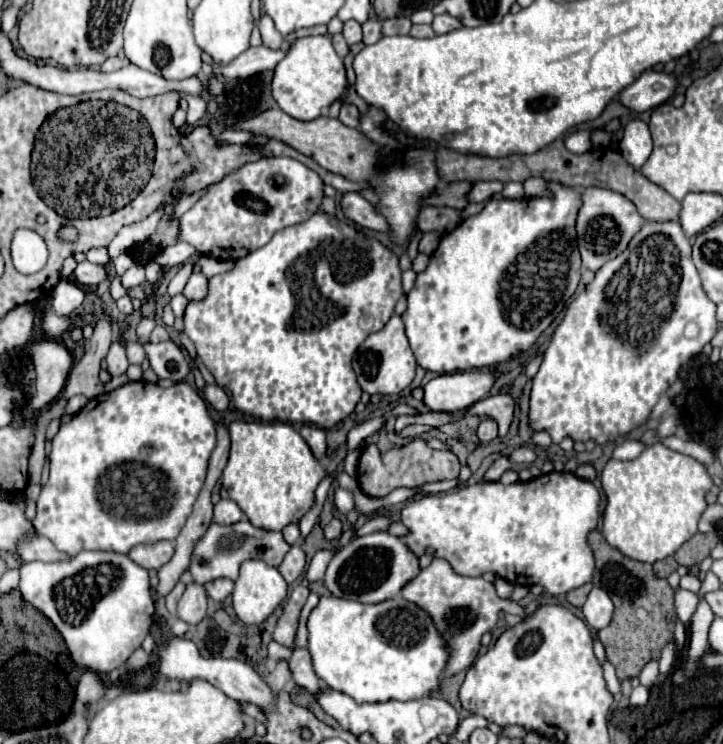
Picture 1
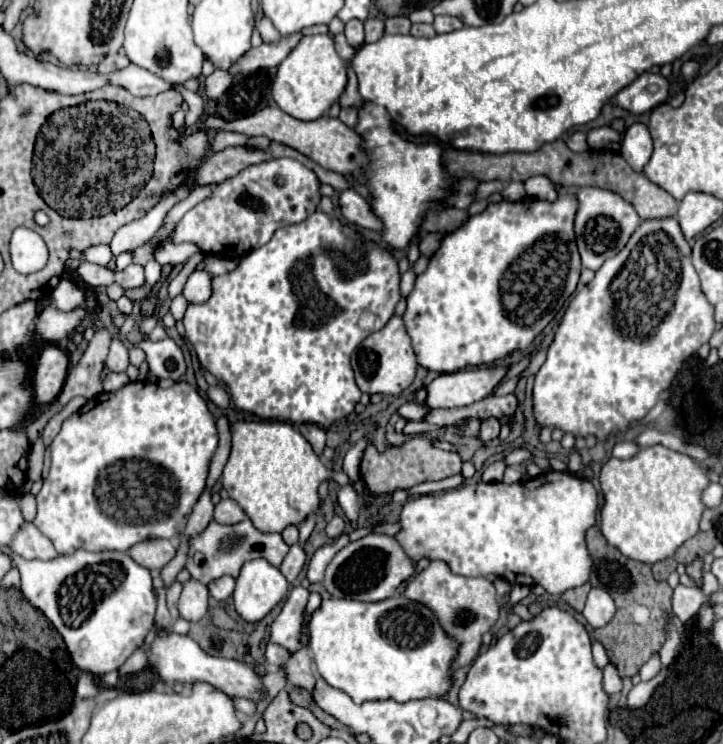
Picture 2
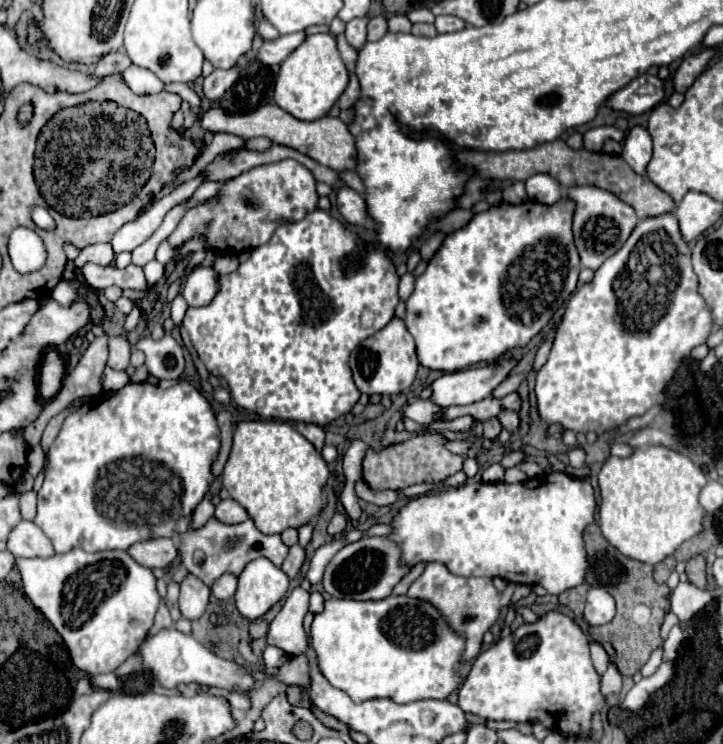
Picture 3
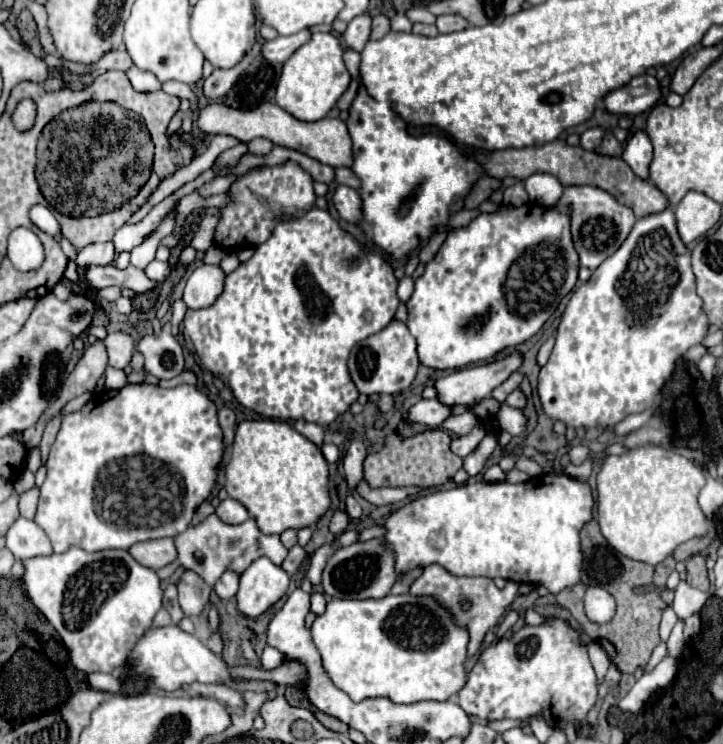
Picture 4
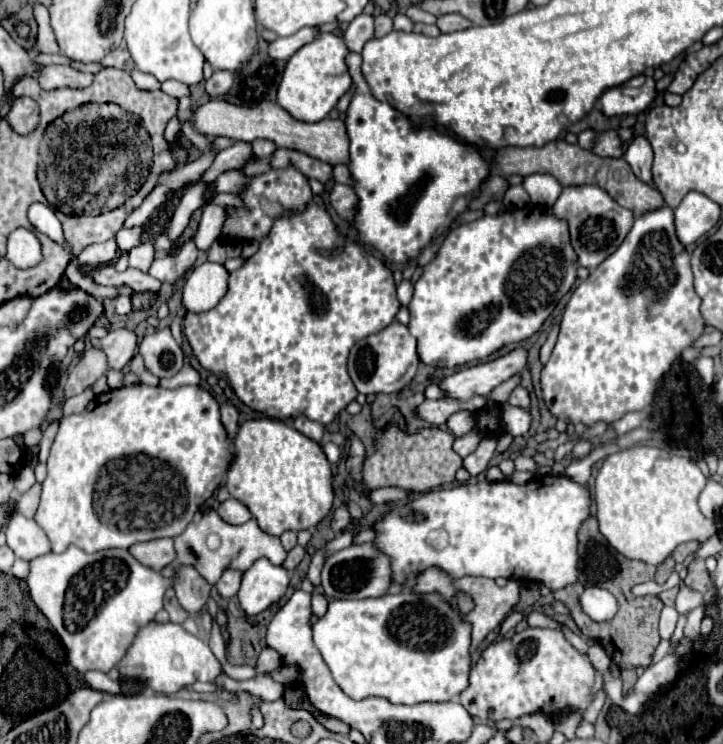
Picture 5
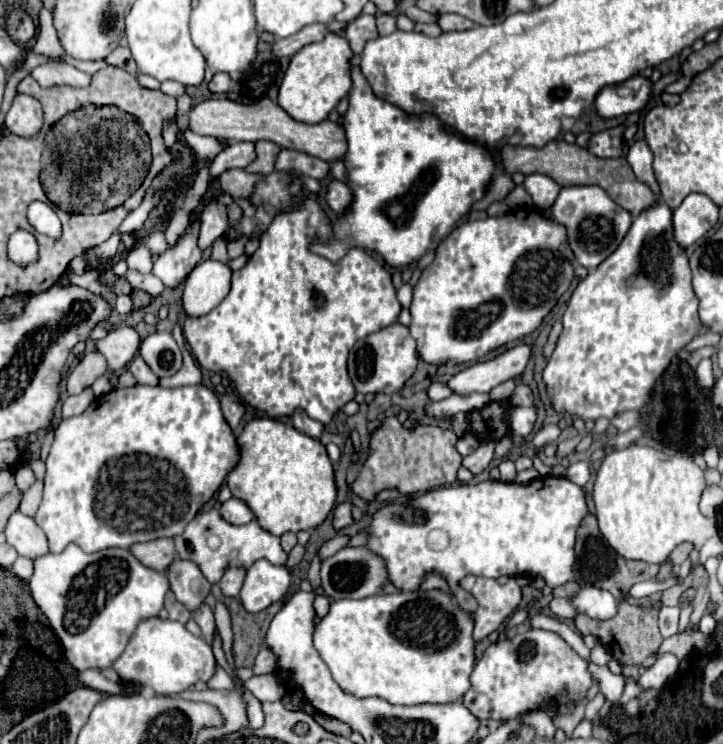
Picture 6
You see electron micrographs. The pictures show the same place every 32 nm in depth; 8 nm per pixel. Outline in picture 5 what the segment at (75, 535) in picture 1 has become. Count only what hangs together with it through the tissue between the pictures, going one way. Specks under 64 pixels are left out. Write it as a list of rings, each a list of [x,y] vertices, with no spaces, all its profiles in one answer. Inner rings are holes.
[[[146,384],[122,386],[122,388],[110,390],[98,398],[94,398],[86,406],[84,412],[62,418],[56,440],[50,448],[48,476],[42,482],[42,500],[40,500],[34,520],[46,532],[46,536],[52,544],[52,552],[64,552],[70,544],[76,544],[84,552],[92,554],[92,552],[106,550],[106,548],[130,548],[136,542],[148,542],[148,540],[164,538],[164,536],[174,538],[180,532],[184,532],[184,528],[188,526],[188,522],[192,522],[192,518],[200,510],[200,506],[214,494],[214,490],[220,486],[222,476],[228,472],[230,464],[232,464],[232,440],[228,440],[228,430],[224,428],[224,424],[220,420],[218,402],[208,390],[204,390],[200,386],[180,386],[174,390],[166,390],[160,386],[146,386]]]

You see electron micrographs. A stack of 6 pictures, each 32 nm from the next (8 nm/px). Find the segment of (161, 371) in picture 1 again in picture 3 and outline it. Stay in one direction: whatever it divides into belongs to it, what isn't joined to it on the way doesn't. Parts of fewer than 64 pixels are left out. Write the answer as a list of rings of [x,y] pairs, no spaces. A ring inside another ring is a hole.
[[[164,330],[164,336],[158,340],[154,340],[152,336],[144,336],[136,344],[136,348],[144,352],[146,368],[158,380],[182,376],[184,372],[182,346],[172,338],[170,330]]]

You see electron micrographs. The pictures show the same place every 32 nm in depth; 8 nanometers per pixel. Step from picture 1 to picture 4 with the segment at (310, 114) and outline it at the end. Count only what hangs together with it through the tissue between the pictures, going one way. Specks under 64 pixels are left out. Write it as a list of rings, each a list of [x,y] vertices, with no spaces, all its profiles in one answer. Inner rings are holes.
[[[314,34],[310,42],[300,46],[282,68],[282,76],[276,88],[276,104],[288,114],[304,122],[322,120],[338,102],[338,98],[350,86],[350,74],[344,66],[344,46],[334,34]]]

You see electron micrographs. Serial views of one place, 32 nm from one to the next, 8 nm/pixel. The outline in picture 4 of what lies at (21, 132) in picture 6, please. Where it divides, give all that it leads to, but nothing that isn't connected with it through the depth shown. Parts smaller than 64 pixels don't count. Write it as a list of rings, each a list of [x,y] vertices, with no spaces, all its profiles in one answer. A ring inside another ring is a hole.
[[[32,100],[18,102],[18,106],[12,112],[12,122],[14,122],[16,130],[20,130],[20,132],[30,130],[32,124],[36,122],[36,104]]]

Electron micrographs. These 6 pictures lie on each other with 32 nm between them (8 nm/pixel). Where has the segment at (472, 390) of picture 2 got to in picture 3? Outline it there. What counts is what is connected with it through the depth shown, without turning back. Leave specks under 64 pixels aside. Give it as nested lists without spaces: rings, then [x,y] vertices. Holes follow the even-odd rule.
[[[508,358],[496,364],[484,364],[444,374],[432,382],[432,400],[442,408],[484,400],[500,382],[508,378],[516,366],[518,362]]]

